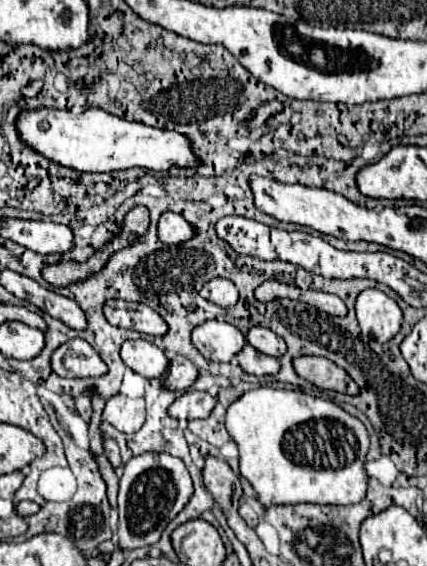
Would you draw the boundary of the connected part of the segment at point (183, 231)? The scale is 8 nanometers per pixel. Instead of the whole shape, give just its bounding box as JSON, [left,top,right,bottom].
[159,213,193,245]

